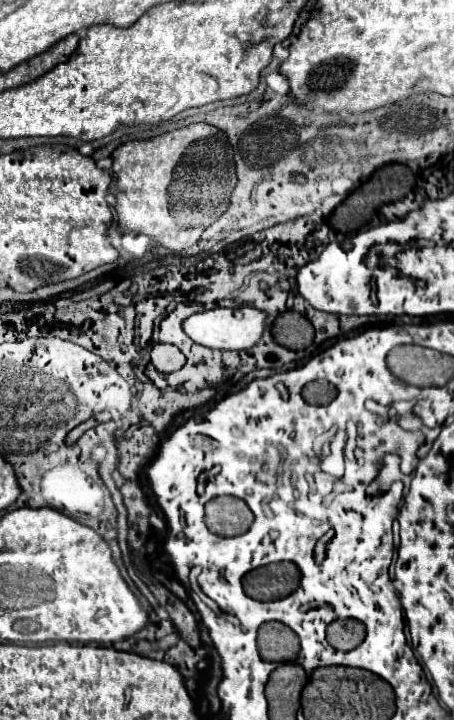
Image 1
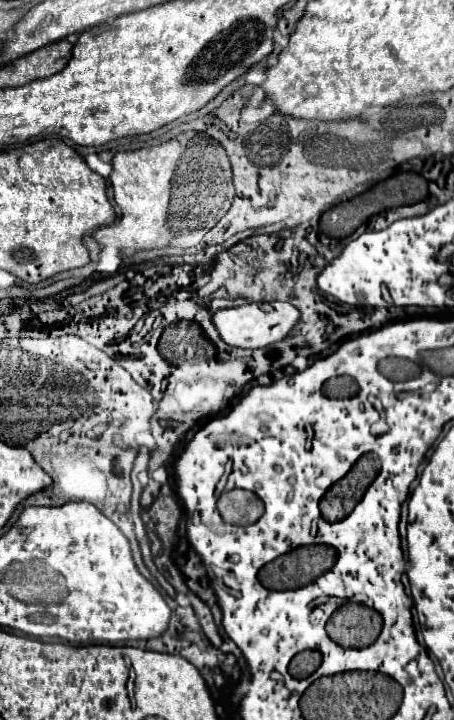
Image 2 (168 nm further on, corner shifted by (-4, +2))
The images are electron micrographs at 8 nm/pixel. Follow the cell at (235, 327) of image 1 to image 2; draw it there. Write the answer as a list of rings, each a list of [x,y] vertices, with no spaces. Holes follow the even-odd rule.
[[[271,301],[271,303],[249,303],[241,307],[231,307],[231,309],[221,309],[213,315],[213,323],[221,335],[221,339],[227,345],[233,347],[243,347],[243,349],[259,349],[267,347],[271,343],[277,343],[289,335],[289,331],[297,325],[301,319],[301,313],[297,307],[291,303],[283,301]]]

